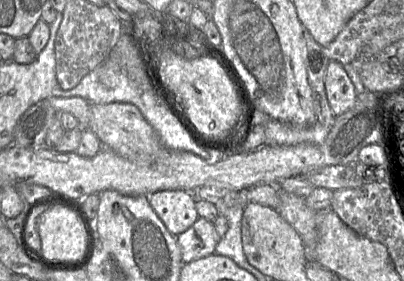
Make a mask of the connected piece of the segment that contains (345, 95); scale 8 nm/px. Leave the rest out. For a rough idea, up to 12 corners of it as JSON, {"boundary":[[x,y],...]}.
{"boundary":[[329,61],[324,84],[335,117],[357,93],[341,63]]}

